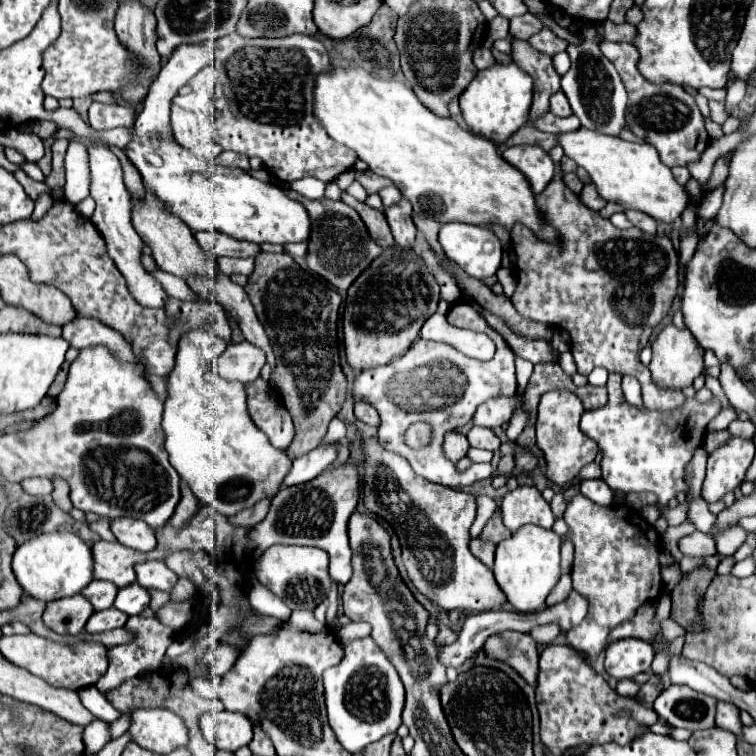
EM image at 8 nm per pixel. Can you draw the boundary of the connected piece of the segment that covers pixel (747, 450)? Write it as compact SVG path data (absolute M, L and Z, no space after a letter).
M732 437L728 445L716 449L708 457L706 479L702 485L702 499L710 505L720 501L726 493L736 491L744 481L754 459L754 443Z

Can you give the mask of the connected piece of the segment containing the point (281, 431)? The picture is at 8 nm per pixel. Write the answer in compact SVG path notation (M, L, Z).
M256 379L246 385L246 393L248 413L256 427L268 435L276 449L286 449L294 439L294 425L274 389L266 381Z

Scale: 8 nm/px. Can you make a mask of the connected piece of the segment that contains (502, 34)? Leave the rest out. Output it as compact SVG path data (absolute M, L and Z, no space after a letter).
M500 15L490 21L488 23L488 33L483 44L484 47L492 49L494 41L507 38L509 36L509 24L509 20Z

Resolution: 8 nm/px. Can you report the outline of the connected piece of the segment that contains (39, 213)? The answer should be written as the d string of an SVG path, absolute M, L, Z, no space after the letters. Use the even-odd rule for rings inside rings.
M42 195L42 197L38 197L36 199L36 207L34 207L34 213L32 213L32 221L40 221L48 211L50 211L50 207L54 205L54 199L52 199L52 195Z

